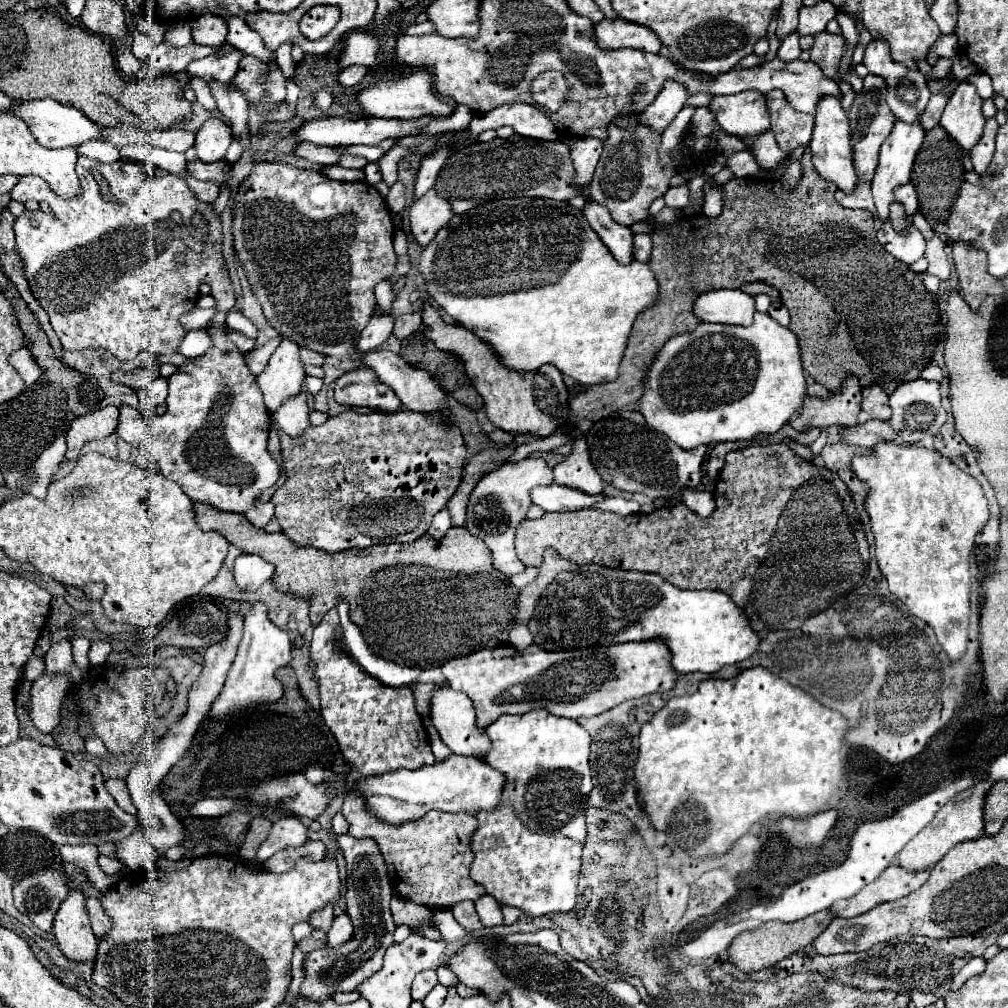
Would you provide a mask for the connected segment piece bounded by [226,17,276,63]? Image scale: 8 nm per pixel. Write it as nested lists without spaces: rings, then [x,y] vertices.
[[[228,19],[228,37],[226,43],[230,43],[232,47],[238,47],[242,53],[264,59],[264,61],[274,61],[276,63],[276,53],[264,47],[262,37],[248,27],[248,23],[244,19]]]

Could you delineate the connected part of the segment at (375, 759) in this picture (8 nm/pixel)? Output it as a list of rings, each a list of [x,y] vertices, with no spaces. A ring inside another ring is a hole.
[[[328,611],[322,619],[322,623],[314,629],[312,637],[312,663],[314,673],[320,683],[320,715],[328,729],[334,733],[342,755],[350,761],[352,769],[356,769],[360,775],[380,773],[380,771],[394,771],[394,767],[410,767],[418,769],[430,763],[436,763],[436,757],[432,755],[432,749],[428,745],[428,737],[424,731],[424,725],[420,721],[420,715],[414,707],[414,693],[410,687],[388,687],[382,681],[368,675],[340,645],[336,639],[340,629],[340,621],[336,611]]]

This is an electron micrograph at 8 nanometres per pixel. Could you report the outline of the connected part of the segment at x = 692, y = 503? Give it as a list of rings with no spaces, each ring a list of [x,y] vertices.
[[[686,489],[682,491],[682,501],[684,505],[694,511],[696,515],[700,517],[710,517],[716,509],[716,501],[714,501],[714,495],[708,493],[708,491],[694,491],[694,489]]]

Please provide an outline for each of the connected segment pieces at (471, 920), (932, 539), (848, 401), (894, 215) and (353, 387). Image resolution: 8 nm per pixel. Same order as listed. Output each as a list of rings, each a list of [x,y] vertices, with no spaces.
[[[464,901],[464,903],[456,905],[456,907],[452,909],[452,913],[454,913],[454,919],[456,919],[456,921],[466,929],[466,931],[470,931],[470,929],[480,921],[472,901]]]
[[[882,441],[882,443],[876,443],[876,447],[872,447],[872,453],[870,455],[856,455],[852,459],[852,465],[850,465],[852,473],[868,483],[868,495],[864,499],[864,507],[866,507],[866,513],[870,517],[870,527],[872,527],[872,535],[874,535],[874,545],[876,545],[876,561],[878,561],[878,567],[882,571],[882,575],[886,577],[888,585],[890,585],[890,591],[904,603],[908,605],[908,609],[920,617],[922,621],[926,621],[936,637],[938,637],[938,643],[942,645],[942,649],[948,653],[950,659],[958,659],[962,657],[962,653],[966,651],[966,637],[968,637],[968,607],[970,607],[970,573],[968,573],[968,555],[970,555],[970,549],[974,545],[974,537],[976,533],[984,527],[984,523],[988,521],[988,503],[986,503],[986,497],[984,497],[984,491],[982,487],[978,485],[978,481],[968,475],[966,471],[958,469],[948,457],[944,457],[938,449],[930,449],[930,447],[906,447],[906,445],[896,445],[892,441]]]
[[[854,375],[842,381],[836,393],[828,399],[806,395],[802,411],[790,419],[790,425],[798,431],[810,427],[830,427],[830,425],[858,425],[858,413],[862,403],[862,387]]]
[[[892,203],[892,207],[890,207],[890,221],[894,223],[894,227],[898,227],[898,231],[902,231],[902,227],[906,227],[906,223],[912,221],[912,217],[908,217],[908,215],[902,211],[902,205]]]
[[[358,367],[344,373],[334,383],[334,399],[340,405],[370,407],[382,413],[396,413],[402,403],[396,393],[384,385],[370,367]]]

